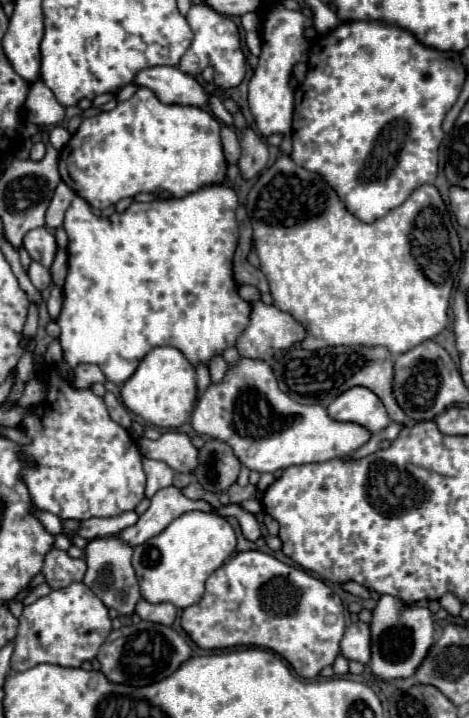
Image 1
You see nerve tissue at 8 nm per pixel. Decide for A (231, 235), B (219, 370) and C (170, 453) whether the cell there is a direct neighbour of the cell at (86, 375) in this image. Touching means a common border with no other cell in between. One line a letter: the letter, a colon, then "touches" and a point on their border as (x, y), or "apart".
A: touches (93, 364)
B: apart
C: apart

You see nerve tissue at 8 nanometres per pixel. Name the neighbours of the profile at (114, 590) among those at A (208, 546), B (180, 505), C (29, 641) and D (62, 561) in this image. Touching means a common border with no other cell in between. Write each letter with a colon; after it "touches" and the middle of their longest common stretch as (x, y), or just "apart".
A: touches (135, 573)
B: touches (125, 540)
C: touches (97, 596)
D: touches (85, 569)

